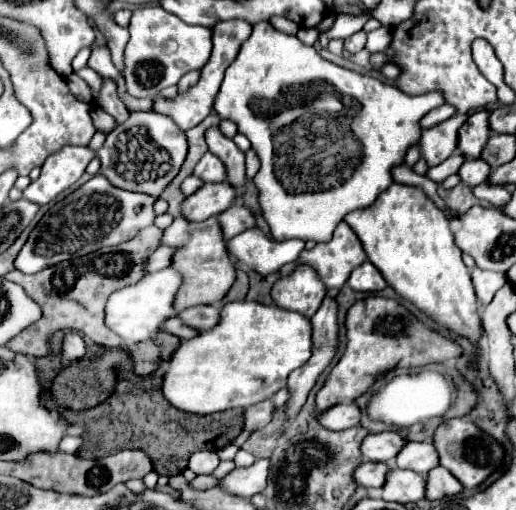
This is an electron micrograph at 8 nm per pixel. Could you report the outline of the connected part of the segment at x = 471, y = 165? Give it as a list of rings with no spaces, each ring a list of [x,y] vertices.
[[[467,159],[463,163],[463,167],[459,169],[459,179],[463,185],[469,185],[469,187],[477,187],[479,183],[487,181],[491,173],[491,167],[483,161],[483,159]]]

